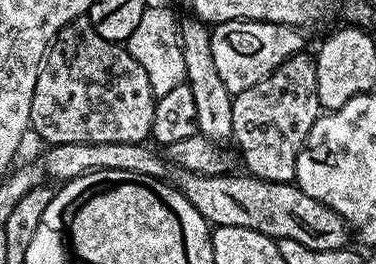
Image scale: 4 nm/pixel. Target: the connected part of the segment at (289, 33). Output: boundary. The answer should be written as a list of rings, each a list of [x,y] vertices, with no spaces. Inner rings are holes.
[[[225,21],[210,28],[211,48],[217,74],[232,97],[257,85],[269,73],[277,70],[285,60],[304,50],[304,32],[289,25],[273,25],[261,21]]]

